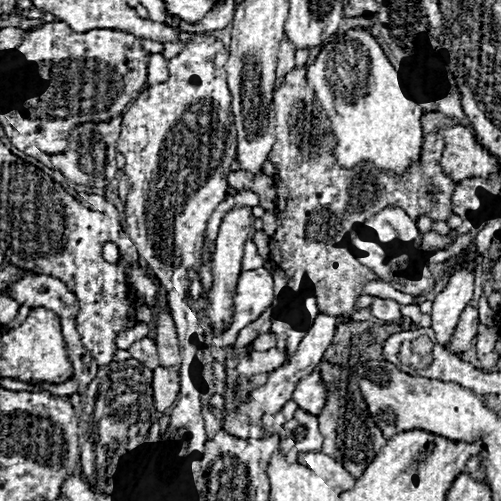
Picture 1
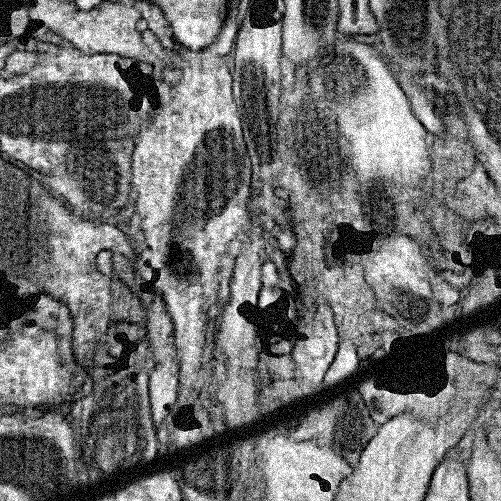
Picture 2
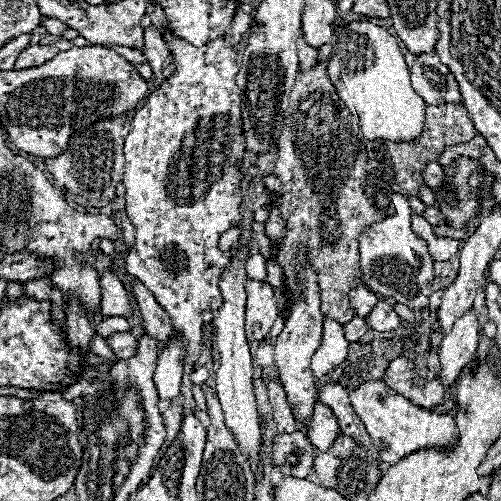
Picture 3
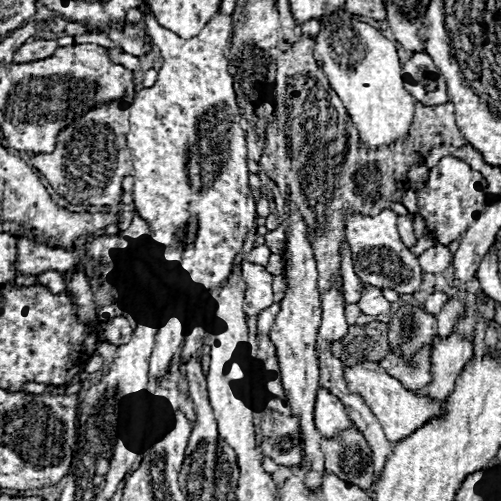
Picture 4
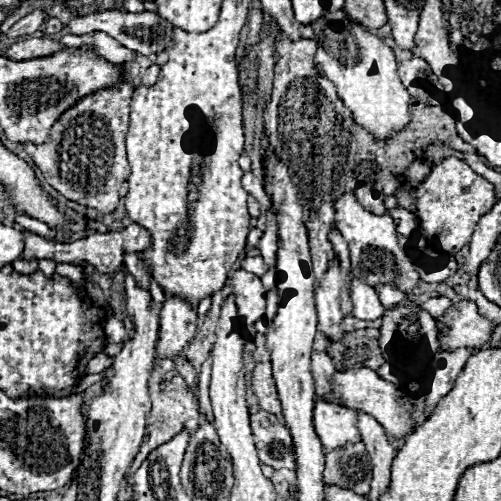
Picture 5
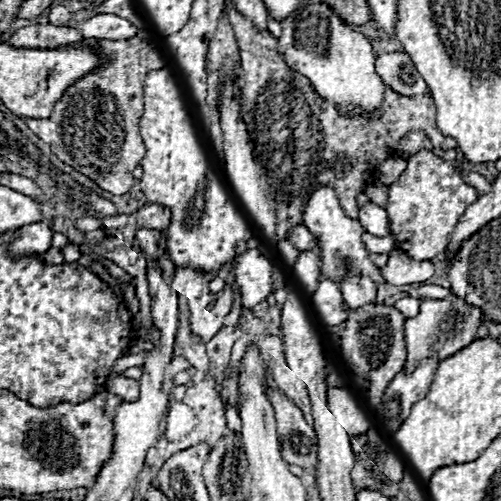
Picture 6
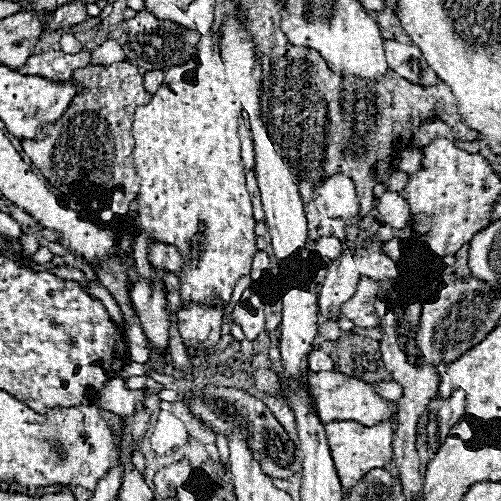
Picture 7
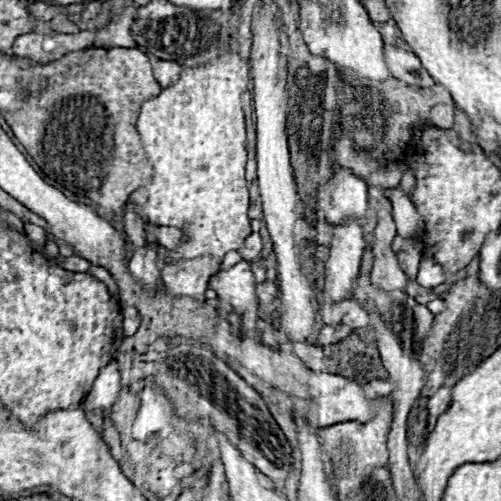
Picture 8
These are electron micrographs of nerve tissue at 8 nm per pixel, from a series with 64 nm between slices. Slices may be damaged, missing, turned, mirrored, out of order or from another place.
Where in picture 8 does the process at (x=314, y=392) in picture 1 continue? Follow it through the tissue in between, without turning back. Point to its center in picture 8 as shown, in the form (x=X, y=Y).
(x=350, y=453)

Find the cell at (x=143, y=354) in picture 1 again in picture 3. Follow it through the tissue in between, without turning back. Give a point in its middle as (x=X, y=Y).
(x=123, y=345)

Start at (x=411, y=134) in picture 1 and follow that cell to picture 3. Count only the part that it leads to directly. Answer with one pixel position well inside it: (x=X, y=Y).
(x=367, y=63)

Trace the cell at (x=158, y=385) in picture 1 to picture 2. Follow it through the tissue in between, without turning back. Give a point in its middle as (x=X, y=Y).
(x=165, y=379)

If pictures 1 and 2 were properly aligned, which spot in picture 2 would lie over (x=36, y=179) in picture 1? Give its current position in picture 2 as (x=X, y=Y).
(x=25, y=184)

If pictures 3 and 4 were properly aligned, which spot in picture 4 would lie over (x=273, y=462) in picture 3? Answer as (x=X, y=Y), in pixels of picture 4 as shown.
(x=270, y=447)

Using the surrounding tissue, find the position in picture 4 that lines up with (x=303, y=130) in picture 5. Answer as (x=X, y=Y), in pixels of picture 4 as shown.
(x=303, y=131)

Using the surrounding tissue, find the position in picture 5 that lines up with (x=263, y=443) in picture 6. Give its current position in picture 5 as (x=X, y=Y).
(x=236, y=446)

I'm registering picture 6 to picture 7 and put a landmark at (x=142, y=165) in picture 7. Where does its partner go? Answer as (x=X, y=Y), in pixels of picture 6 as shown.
(x=150, y=135)

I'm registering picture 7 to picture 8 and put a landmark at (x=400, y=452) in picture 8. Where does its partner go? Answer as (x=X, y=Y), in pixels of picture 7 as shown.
(x=408, y=462)

